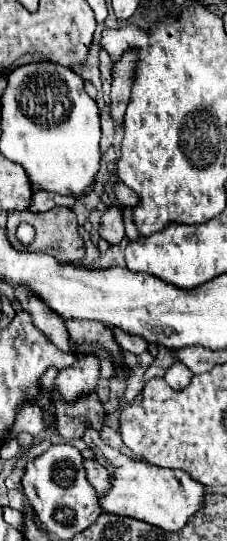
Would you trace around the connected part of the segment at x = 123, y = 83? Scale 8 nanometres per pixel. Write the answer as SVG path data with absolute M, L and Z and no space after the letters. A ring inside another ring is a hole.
M127 51L119 65L113 69L113 83L111 83L111 117L115 125L123 123L125 107L129 101L129 89L133 81L135 69L135 51Z

